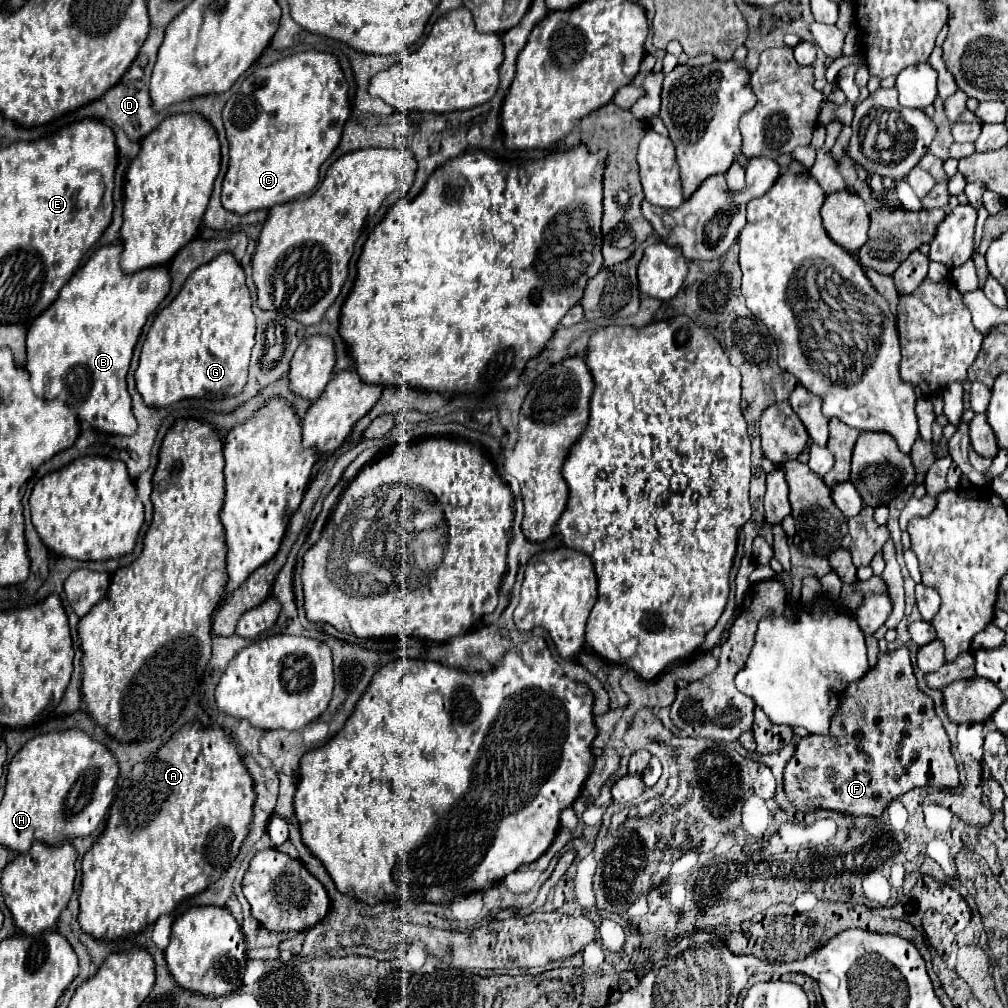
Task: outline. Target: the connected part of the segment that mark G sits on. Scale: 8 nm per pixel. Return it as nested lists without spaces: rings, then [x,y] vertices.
[[[224,252],[216,256],[216,260],[192,272],[178,296],[154,318],[146,334],[140,364],[136,370],[136,388],[144,404],[150,408],[162,408],[184,398],[204,398],[206,394],[220,394],[220,398],[240,394],[248,378],[248,362],[250,350],[254,346],[254,334],[256,318],[252,311],[250,290],[244,282],[244,270],[232,254]]]

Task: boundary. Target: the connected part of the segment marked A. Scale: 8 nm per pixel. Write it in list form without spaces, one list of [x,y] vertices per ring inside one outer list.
[[[198,722],[182,726],[158,752],[154,760],[148,760],[144,764],[136,764],[132,770],[132,776],[124,780],[122,788],[116,794],[116,800],[110,808],[110,818],[100,834],[100,838],[94,842],[94,846],[84,854],[82,858],[82,888],[80,888],[80,912],[78,912],[78,922],[80,928],[94,936],[96,940],[116,940],[124,938],[128,934],[142,932],[150,924],[158,920],[162,914],[172,914],[172,910],[182,902],[186,896],[194,896],[202,892],[210,882],[216,882],[222,872],[228,868],[230,860],[236,858],[248,828],[252,820],[252,806],[254,806],[254,788],[252,788],[252,778],[248,776],[248,770],[242,766],[244,762],[240,760],[240,754],[236,752],[236,744],[230,740],[230,736],[222,728],[202,728]]]

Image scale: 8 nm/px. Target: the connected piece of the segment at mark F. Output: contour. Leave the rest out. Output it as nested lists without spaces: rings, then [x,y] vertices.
[[[906,646],[880,654],[878,664],[868,670],[864,680],[848,688],[848,692],[844,694],[844,704],[832,720],[832,734],[836,738],[818,734],[802,738],[796,746],[792,760],[786,764],[784,790],[790,802],[800,812],[808,812],[814,808],[830,808],[850,816],[880,818],[882,810],[894,798],[906,794],[916,786],[958,786],[958,764],[950,752],[950,738],[934,712],[932,698],[918,690]]]

